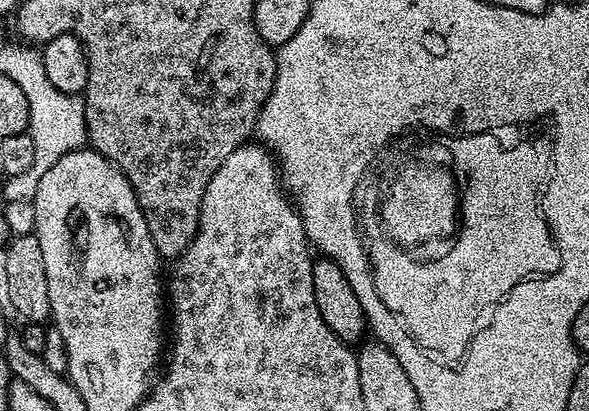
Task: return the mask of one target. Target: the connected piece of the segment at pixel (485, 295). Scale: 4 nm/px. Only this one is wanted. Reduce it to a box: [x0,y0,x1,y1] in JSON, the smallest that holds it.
[371,148,559,357]

